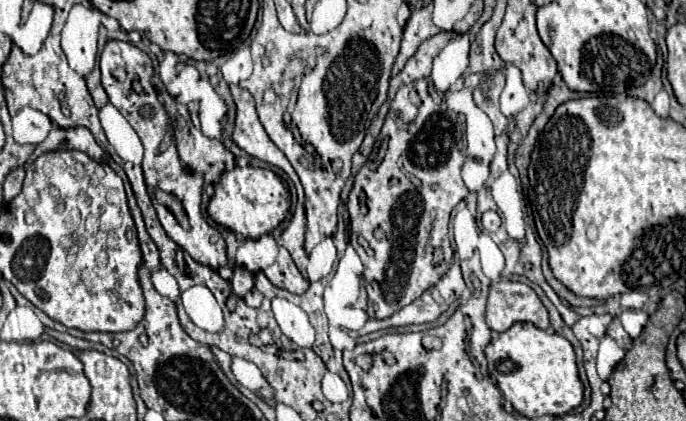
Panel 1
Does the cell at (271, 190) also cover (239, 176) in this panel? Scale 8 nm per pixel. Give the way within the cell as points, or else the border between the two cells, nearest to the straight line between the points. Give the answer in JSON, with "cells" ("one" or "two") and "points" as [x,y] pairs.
{"cells":"one","points":[[249,186]]}

